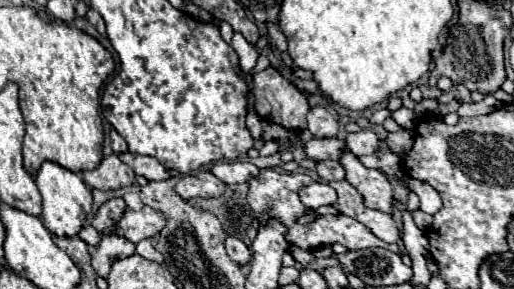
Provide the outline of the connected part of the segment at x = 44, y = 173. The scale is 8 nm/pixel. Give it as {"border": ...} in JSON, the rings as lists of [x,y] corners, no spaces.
{"border":[[[44,161],[40,171],[36,173],[36,185],[42,195],[40,219],[42,219],[44,227],[60,237],[76,235],[82,229],[86,215],[92,209],[92,193],[88,189],[88,185],[82,181],[82,177],[72,173],[70,169],[64,169],[62,165],[58,165],[54,161]]]}

